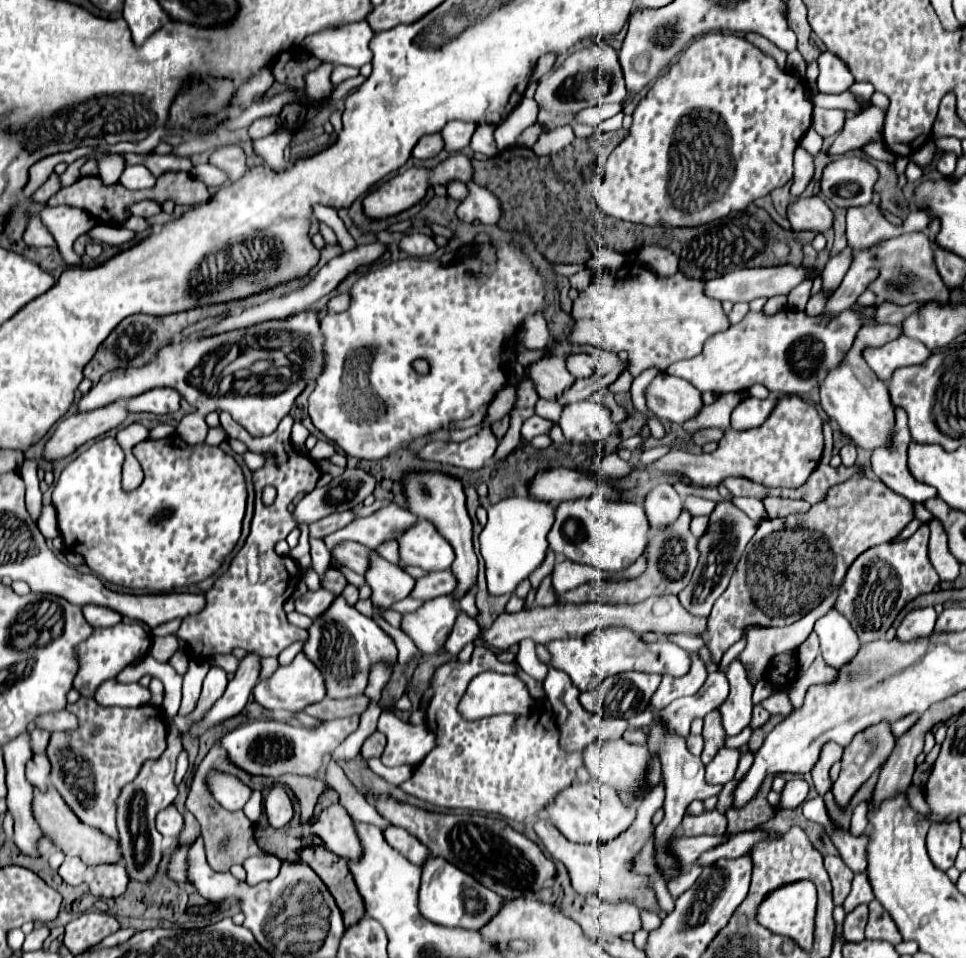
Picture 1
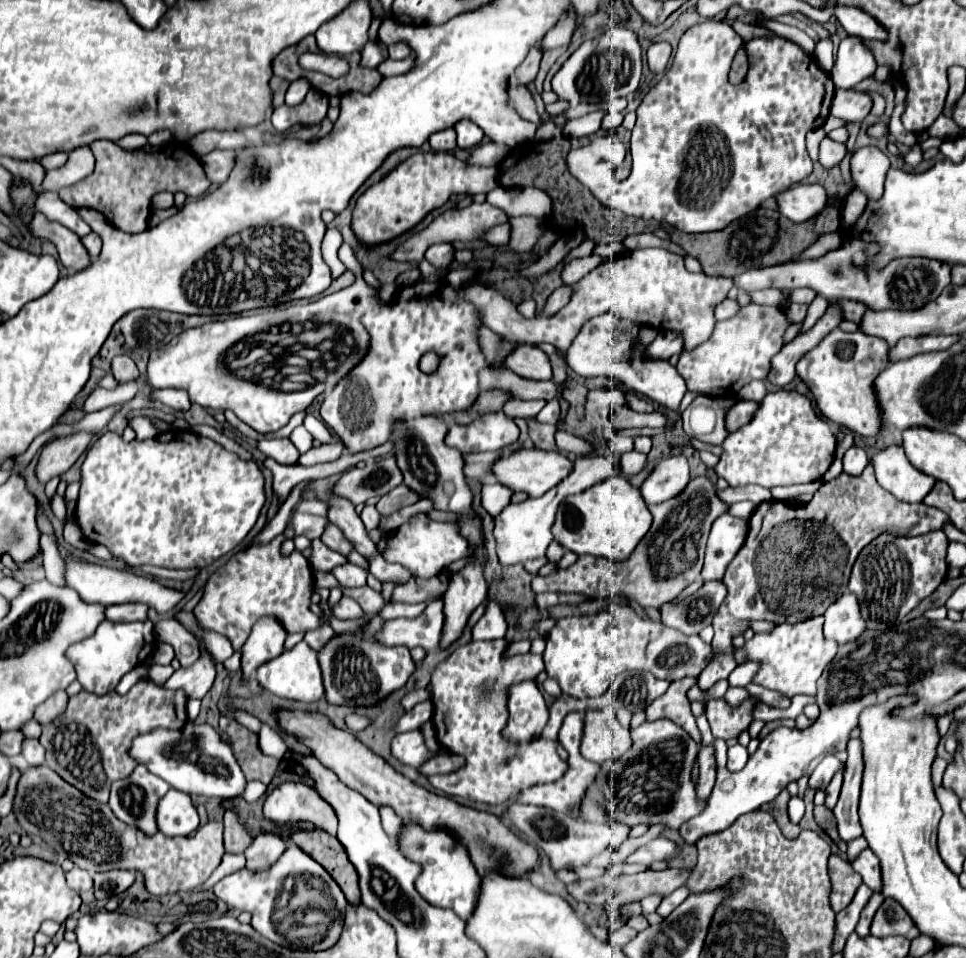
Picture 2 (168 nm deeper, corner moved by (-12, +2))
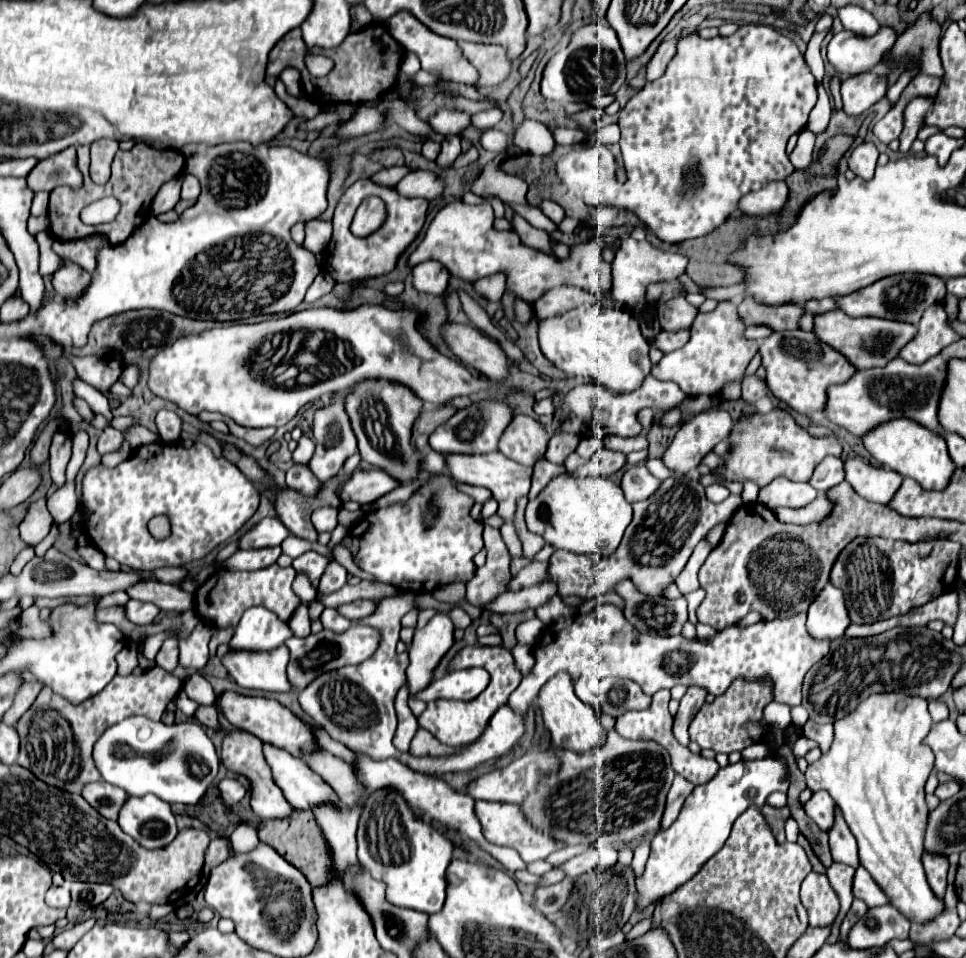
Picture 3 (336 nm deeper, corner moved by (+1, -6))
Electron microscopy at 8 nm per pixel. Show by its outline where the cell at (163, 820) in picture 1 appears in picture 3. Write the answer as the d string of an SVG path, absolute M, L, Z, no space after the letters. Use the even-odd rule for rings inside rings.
M150 793L144 797L130 797L120 811L118 823L124 833L146 849L162 849L170 845L178 833L170 805Z

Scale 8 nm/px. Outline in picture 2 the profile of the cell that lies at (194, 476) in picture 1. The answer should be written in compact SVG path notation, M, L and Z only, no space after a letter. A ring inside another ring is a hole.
M171 427L155 439L125 443L117 433L103 433L83 461L81 491L75 509L77 523L91 543L101 543L127 565L157 565L167 569L203 569L235 549L253 529L265 505L265 481L253 461L243 461L211 439Z

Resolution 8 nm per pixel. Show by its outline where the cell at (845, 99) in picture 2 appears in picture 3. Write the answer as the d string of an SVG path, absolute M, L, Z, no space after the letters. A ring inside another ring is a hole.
M860 73L856 77L850 77L842 83L842 103L846 115L862 115L868 111L874 103L878 103L886 95L886 83L884 79L872 75L872 73Z

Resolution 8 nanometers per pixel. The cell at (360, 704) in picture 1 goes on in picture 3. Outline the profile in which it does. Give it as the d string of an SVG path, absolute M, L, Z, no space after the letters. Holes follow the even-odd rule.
M462 669L438 681L432 681L424 691L416 693L414 697L426 703L440 697L474 699L488 687L488 681L490 681L490 675L486 669Z

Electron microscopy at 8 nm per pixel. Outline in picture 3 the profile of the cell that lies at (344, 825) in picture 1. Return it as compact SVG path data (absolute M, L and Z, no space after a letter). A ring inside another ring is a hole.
M234 731L234 733L224 733L224 745L222 745L222 763L232 769L238 771L242 775L246 775L252 783L252 811L254 815L258 815L260 819L284 819L290 817L294 813L294 807L286 801L286 797L282 795L282 791L278 789L278 785L272 779L272 771L268 767L268 763L264 761L264 753L262 753L262 741L246 731Z

